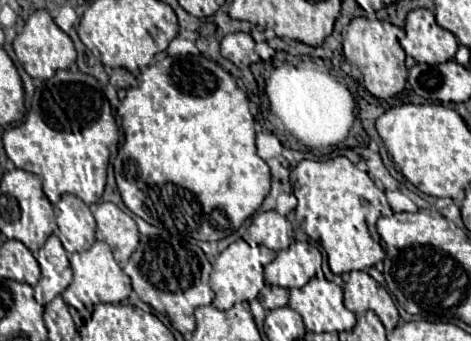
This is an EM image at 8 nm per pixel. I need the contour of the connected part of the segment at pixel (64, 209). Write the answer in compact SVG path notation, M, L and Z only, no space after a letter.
M64 194L54 206L54 214L58 226L56 234L66 252L84 252L96 242L96 220L78 196Z

